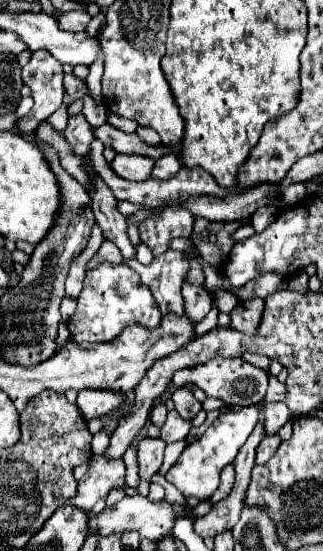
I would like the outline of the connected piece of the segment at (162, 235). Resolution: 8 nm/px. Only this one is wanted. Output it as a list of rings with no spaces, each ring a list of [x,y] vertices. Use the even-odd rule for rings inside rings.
[[[164,210],[160,216],[146,220],[146,224],[140,224],[140,238],[144,244],[150,246],[154,256],[160,256],[168,250],[168,242],[176,236],[190,238],[192,234],[194,216],[184,210]]]

